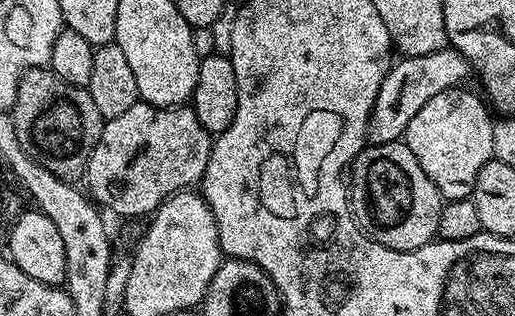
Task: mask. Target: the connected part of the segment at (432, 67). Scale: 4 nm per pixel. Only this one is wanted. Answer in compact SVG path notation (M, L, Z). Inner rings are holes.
M454 49L424 55L408 55L392 62L385 81L381 81L377 101L371 110L371 119L367 122L368 140L372 144L400 142L406 136L409 121L413 121L415 114L427 102L433 101L437 93L445 93L449 89L466 84L467 74L472 74L472 71L467 58Z

